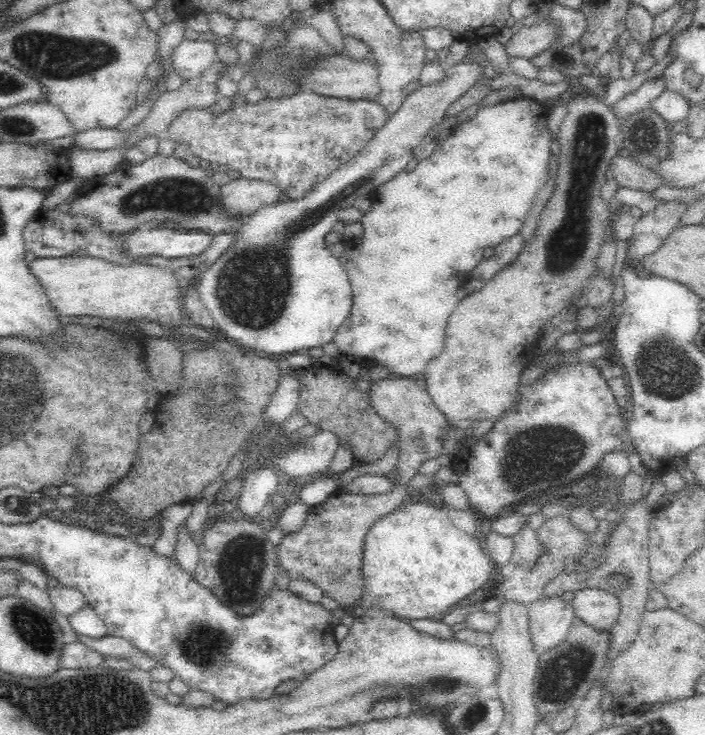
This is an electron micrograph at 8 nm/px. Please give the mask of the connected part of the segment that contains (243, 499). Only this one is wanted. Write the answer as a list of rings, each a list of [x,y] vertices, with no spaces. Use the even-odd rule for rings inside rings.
[[[256,466],[248,470],[248,476],[244,476],[244,484],[239,495],[237,514],[246,519],[258,520],[260,510],[279,488],[280,478],[276,470],[270,470],[266,466]]]

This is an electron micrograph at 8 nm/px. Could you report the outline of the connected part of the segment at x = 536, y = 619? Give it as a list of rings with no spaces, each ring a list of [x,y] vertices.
[[[556,595],[529,604],[528,626],[535,649],[541,653],[564,642],[575,619],[574,607]]]

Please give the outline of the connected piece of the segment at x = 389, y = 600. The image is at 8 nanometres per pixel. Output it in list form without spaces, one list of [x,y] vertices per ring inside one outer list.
[[[422,494],[412,496],[396,511],[376,520],[365,536],[362,572],[366,596],[372,604],[401,619],[402,616],[410,620],[433,619],[438,614],[445,615],[460,600],[488,583],[488,579],[497,578],[497,570],[480,537],[470,536],[456,527],[448,517],[446,508],[438,510],[434,506],[428,506]]]

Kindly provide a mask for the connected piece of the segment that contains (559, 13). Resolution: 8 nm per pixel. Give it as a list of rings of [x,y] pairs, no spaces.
[[[553,2],[550,18],[553,18],[555,26],[559,26],[559,38],[556,43],[563,47],[570,46],[585,36],[588,22],[580,9],[566,8]]]

